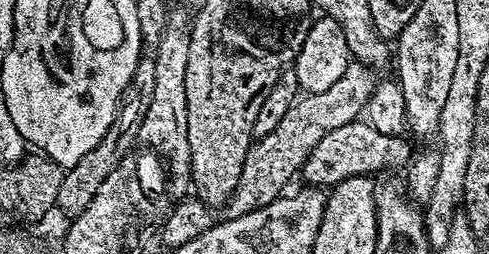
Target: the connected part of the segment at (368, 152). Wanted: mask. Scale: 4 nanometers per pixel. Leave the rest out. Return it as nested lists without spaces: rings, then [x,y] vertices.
[[[366,120],[344,124],[328,132],[314,151],[307,157],[300,176],[307,185],[317,188],[331,188],[342,180],[370,176],[382,170],[396,170],[407,167],[414,157],[412,144],[407,137],[381,134]]]

